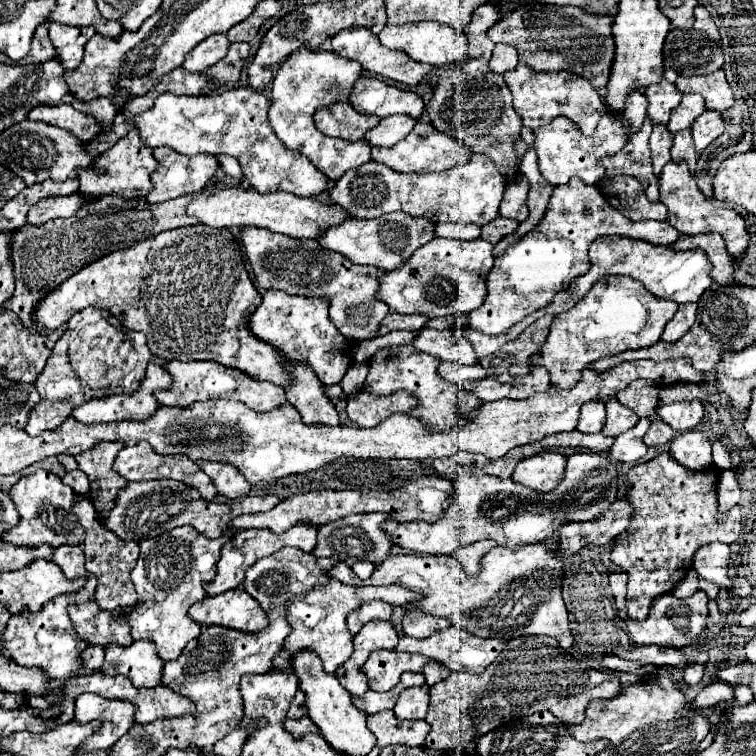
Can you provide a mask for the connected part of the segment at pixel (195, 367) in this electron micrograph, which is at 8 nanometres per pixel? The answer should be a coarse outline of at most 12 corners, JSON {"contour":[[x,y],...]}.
{"contour":[[214,361],[166,362],[162,406],[228,398],[256,412],[288,402],[284,388]]}

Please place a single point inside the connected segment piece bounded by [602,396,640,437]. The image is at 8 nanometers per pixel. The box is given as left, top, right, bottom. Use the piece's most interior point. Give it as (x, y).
(618, 419)

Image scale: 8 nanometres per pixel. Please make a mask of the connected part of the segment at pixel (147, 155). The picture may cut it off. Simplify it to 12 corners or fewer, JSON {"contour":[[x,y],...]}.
{"contour":[[132,128],[92,168],[80,192],[144,198],[158,168]]}

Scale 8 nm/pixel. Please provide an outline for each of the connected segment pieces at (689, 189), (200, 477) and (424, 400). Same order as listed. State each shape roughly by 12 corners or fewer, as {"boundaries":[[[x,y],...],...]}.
{"boundaries":[[[684,164],[660,176],[668,222],[686,236],[718,232],[738,264],[750,242],[734,208],[714,206]],[[150,444],[126,446],[114,470],[126,480],[172,478],[200,490],[216,488],[184,456],[160,456]],[[388,346],[368,360],[364,390],[418,396],[430,428],[448,428],[466,404],[438,376],[440,360],[412,346]]]}

